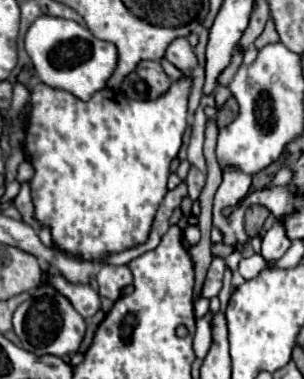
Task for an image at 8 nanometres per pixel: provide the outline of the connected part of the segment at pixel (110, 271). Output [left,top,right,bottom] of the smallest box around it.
[98,265,132,301]

